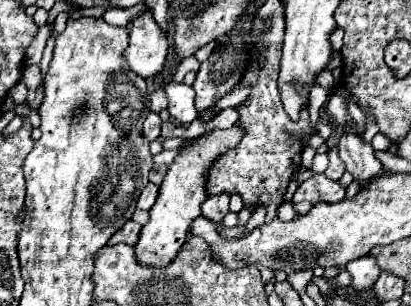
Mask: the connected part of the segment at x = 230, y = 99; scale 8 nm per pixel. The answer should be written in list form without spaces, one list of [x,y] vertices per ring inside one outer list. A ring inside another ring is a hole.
[[[248,87],[234,89],[232,92],[219,99],[214,108],[210,111],[210,114],[207,114],[205,118],[209,118],[209,115],[214,116],[223,109],[238,106],[241,102],[246,100],[249,94],[250,88]]]

